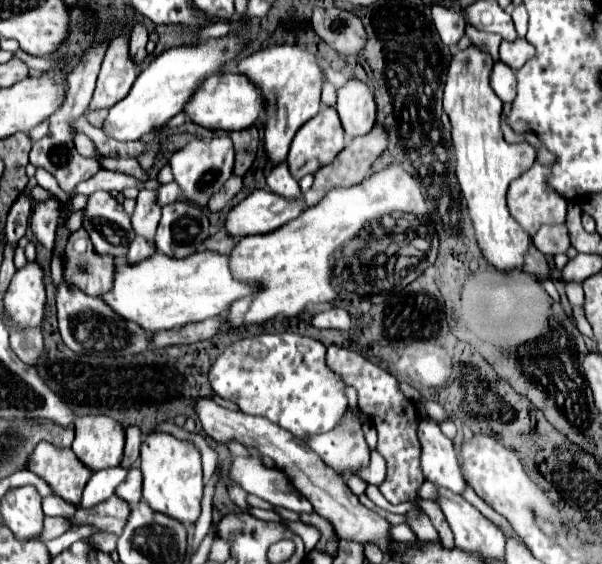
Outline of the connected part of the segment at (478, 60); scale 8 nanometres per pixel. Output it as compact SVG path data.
M470 44L452 56L444 86L444 112L452 122L452 144L456 150L456 174L462 194L468 202L470 218L476 228L476 240L486 260L502 270L520 268L530 246L530 236L510 216L506 206L506 190L512 180L528 172L536 160L536 150L528 142L508 144L502 136L502 102L490 86L494 60L488 52Z

